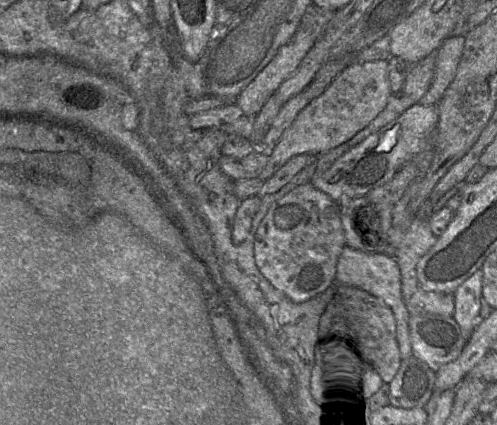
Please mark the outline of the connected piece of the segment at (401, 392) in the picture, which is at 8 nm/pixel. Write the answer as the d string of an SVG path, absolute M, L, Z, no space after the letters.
M415 355L401 359L401 364L393 380L389 383L389 404L397 408L425 407L434 392L435 372Z

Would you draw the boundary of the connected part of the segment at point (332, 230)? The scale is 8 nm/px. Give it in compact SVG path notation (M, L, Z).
M306 183L269 207L255 235L254 257L260 273L276 290L295 303L303 303L334 284L337 261L345 246L340 204Z

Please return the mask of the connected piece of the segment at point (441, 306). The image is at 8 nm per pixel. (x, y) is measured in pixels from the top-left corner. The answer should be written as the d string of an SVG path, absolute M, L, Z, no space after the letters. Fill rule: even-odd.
M418 288L406 302L410 316L421 313L453 316L455 309L454 295L442 292L430 292Z

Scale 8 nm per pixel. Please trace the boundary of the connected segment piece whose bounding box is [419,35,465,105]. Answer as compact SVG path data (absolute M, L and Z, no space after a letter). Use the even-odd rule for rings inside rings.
M464 35L446 39L436 50L435 74L432 84L420 99L422 105L437 105L445 90L452 82L462 57L465 44Z

